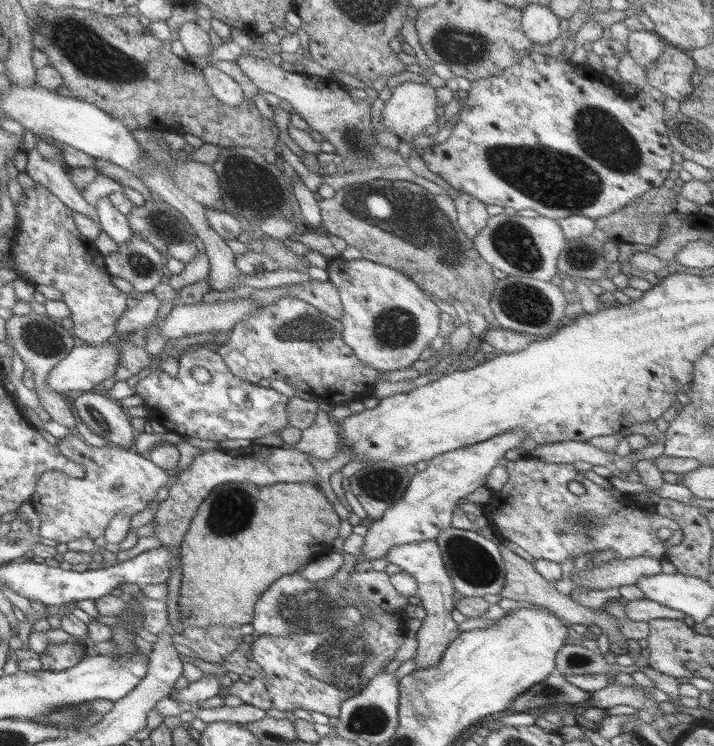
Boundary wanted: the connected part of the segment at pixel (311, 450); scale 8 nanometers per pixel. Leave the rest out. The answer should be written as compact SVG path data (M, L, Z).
M318 409L314 422L302 431L301 439L294 444L294 447L300 452L311 454L316 458L332 458L339 450L339 436L337 435L337 430L338 428L328 418L328 413L325 413L322 409Z

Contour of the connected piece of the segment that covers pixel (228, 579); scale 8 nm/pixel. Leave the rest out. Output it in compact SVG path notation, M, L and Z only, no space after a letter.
M229 482L221 484L212 490L204 499L201 506L195 512L194 519L179 546L179 558L181 568L180 597L178 600L179 612L182 613L185 626L192 628L208 628L209 626L223 626L224 628L236 628L250 624L254 617L254 606L261 595L282 576L292 575L304 569L306 565L334 552L333 542L339 536L340 517L334 512L331 502L328 501L323 491L314 488L314 484L308 482L278 483L270 486L254 486L247 482Z

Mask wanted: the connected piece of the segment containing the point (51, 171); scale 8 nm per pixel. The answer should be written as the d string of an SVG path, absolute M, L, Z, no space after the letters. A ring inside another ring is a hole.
M32 149L27 153L27 167L25 173L34 183L44 186L46 190L50 190L66 208L70 208L73 212L84 214L90 220L94 220L99 224L97 210L94 206L90 206L80 192L76 190L71 180L71 175L63 169L63 155L59 154L59 159L47 159Z

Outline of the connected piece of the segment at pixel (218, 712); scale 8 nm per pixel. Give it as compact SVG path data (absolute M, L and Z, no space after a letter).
M242 704L236 707L223 705L215 708L198 708L193 710L195 718L202 722L232 722L234 724L246 724L256 722L267 714L265 710L256 708L249 704Z

